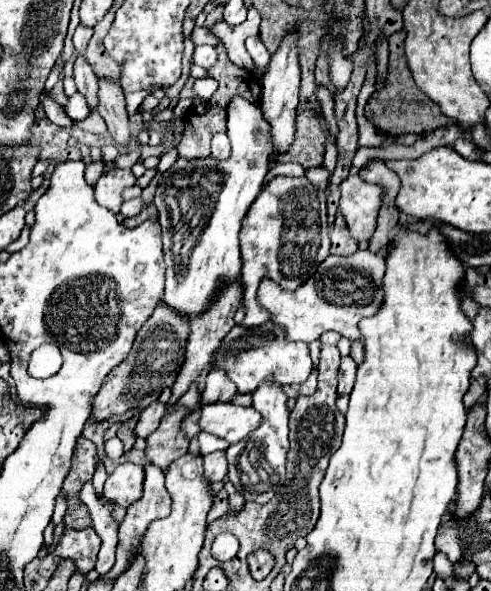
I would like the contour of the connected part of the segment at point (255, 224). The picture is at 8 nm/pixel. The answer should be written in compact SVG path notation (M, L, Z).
M278 176L274 178L254 200L250 206L242 230L240 230L240 256L242 256L242 274L244 274L244 296L242 306L246 310L246 316L242 320L244 328L256 328L266 322L270 322L270 314L266 308L262 308L256 300L256 290L262 278L274 280L280 288L294 290L300 288L320 266L322 260L330 256L330 236L328 236L328 218L326 218L326 196L320 192L318 186L308 182L308 178L286 178Z

